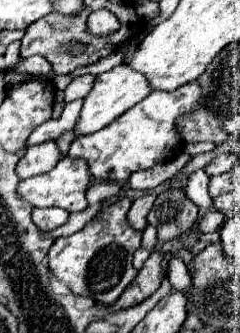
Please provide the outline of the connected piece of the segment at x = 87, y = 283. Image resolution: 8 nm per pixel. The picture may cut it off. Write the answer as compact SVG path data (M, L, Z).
M122 197L116 203L102 209L78 233L60 237L50 247L48 269L74 295L86 295L100 305L112 305L136 277L138 271L132 267L132 257L134 251L140 247L142 231L134 229L128 223L126 219L128 209L130 209L130 199Z

